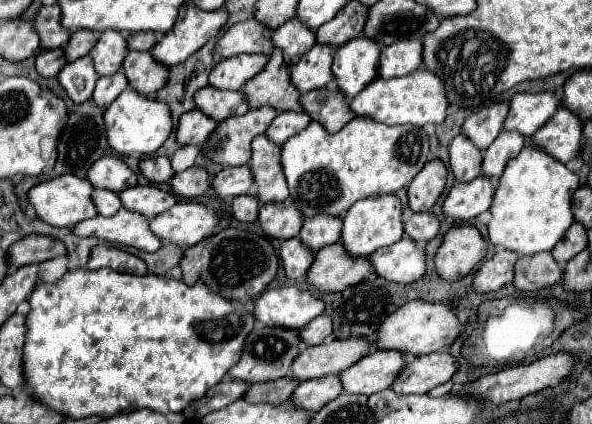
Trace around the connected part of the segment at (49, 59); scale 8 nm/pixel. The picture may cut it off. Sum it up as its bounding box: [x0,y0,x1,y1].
[35,49,65,77]

